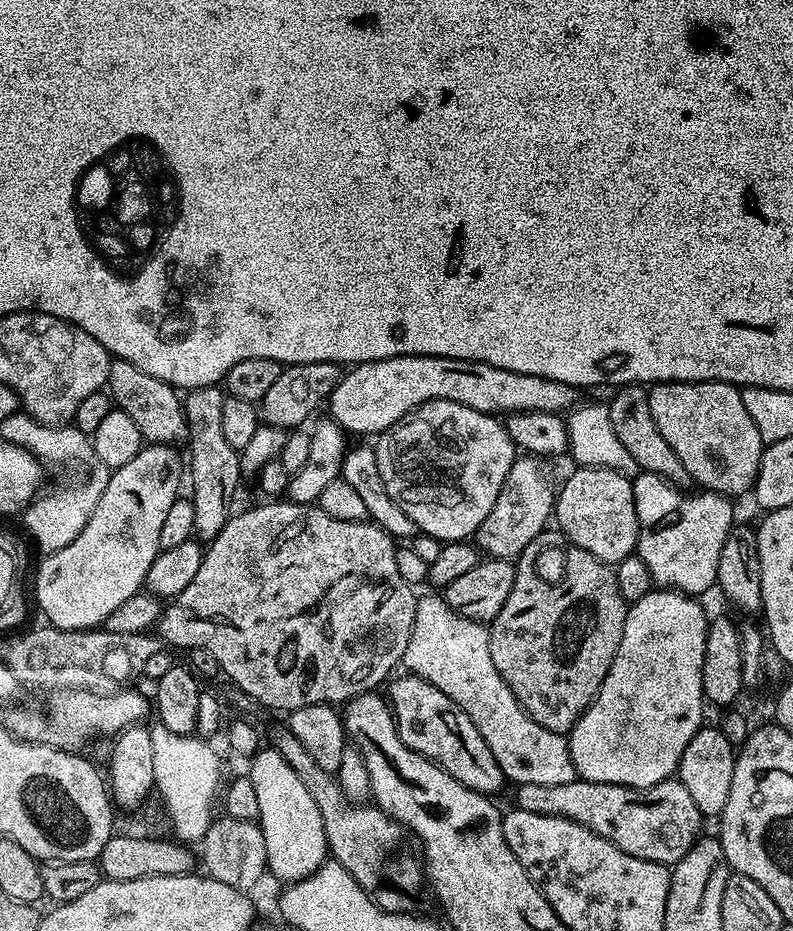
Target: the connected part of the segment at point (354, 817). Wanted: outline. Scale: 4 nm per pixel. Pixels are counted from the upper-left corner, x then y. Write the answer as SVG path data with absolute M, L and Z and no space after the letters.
M280 726L272 732L271 747L276 749L290 766L302 778L306 790L310 790L310 798L318 802L318 814L322 814L322 822L326 830L326 842L331 859L344 867L367 892L383 912L410 912L420 914L424 909L424 892L426 896L426 877L423 863L412 853L410 845L404 841L405 829L381 808L371 803L352 803L343 796L339 782L331 772L322 770L310 754L306 754L306 746L294 738L292 731Z

